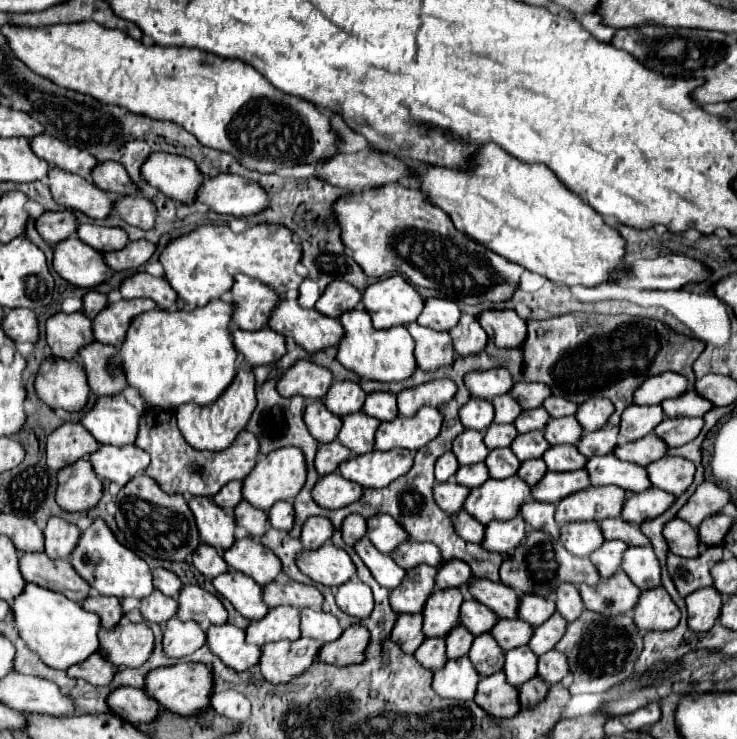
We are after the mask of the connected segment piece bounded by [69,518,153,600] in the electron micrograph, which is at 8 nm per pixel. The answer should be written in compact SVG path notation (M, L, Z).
M97 518L93 524L81 532L81 540L77 542L77 548L73 550L73 556L69 558L75 572L87 580L91 590L97 590L101 596L117 596L117 598L145 598L153 592L151 582L151 570L145 560L141 560L135 552L125 548L109 530L105 520Z

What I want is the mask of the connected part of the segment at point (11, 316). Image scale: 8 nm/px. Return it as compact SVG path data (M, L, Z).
M13 308L1 320L1 330L13 342L37 342L37 314L27 308Z

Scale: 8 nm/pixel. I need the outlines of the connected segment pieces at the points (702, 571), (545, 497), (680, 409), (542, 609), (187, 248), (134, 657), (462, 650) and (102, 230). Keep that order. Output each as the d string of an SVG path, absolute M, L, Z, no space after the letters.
M709 546L697 558L681 558L677 554L667 554L667 572L679 592L679 596L687 596L699 588L711 586L711 566L721 560L721 546Z
M585 470L573 472L545 472L545 476L531 488L531 496L539 502L557 504L561 498L589 486Z
M687 390L685 396L677 396L677 400L663 400L661 408L667 418L683 418L683 416L703 416L713 408L713 404L693 390Z
M521 596L521 604L517 606L517 616L531 626L543 624L555 612L555 602L543 596Z
M265 222L251 226L241 234L235 234L229 226L199 226L189 234L171 240L159 254L165 280L173 286L179 300L191 306L189 310L205 306L213 298L221 298L229 290L235 274L247 274L249 278L261 280L281 298L295 298L303 280L303 276L295 272L299 260L301 246L295 242L293 232L287 226L277 226L277 230L271 232Z
M123 618L117 628L101 628L99 644L99 654L117 668L137 668L153 650L153 632L145 622L133 624Z
M457 626L453 628L453 632L449 632L449 636L445 636L445 644L447 644L447 658L459 658L465 656L471 648L473 636L467 636L467 628L465 626Z
M79 224L77 236L89 244L91 248L97 248L99 252L111 252L119 250L127 244L127 234L121 228L113 226L95 226L95 224Z

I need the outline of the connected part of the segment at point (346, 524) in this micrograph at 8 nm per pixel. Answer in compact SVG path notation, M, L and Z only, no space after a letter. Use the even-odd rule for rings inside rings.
M359 514L345 516L345 520L341 524L341 534L343 534L343 542L353 546L359 538L365 536L365 518Z

